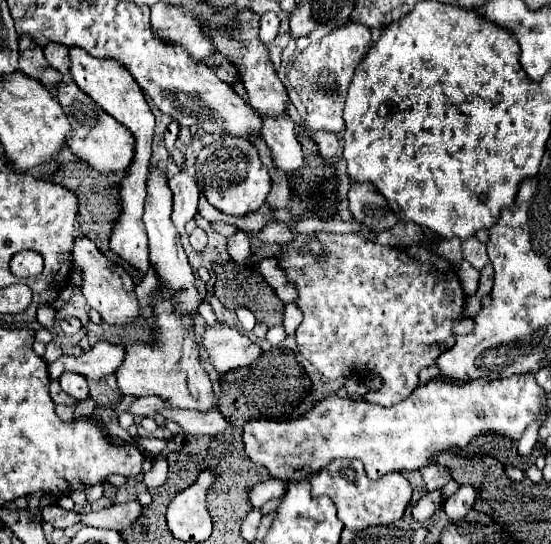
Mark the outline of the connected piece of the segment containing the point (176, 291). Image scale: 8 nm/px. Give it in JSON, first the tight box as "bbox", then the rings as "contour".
{"bbox":[144,167,200,313],"contour":[[[150,167],[148,171],[148,179],[146,179],[146,205],[144,205],[144,225],[146,225],[146,233],[150,239],[150,263],[154,265],[158,277],[162,279],[162,283],[166,283],[166,291],[172,293],[172,299],[176,301],[176,311],[178,313],[190,313],[194,309],[198,309],[200,305],[200,297],[198,291],[194,287],[194,273],[188,265],[188,257],[182,249],[180,243],[180,235],[170,219],[172,213],[172,191],[168,189],[168,179],[166,179],[166,171],[158,169],[158,167]]]}

